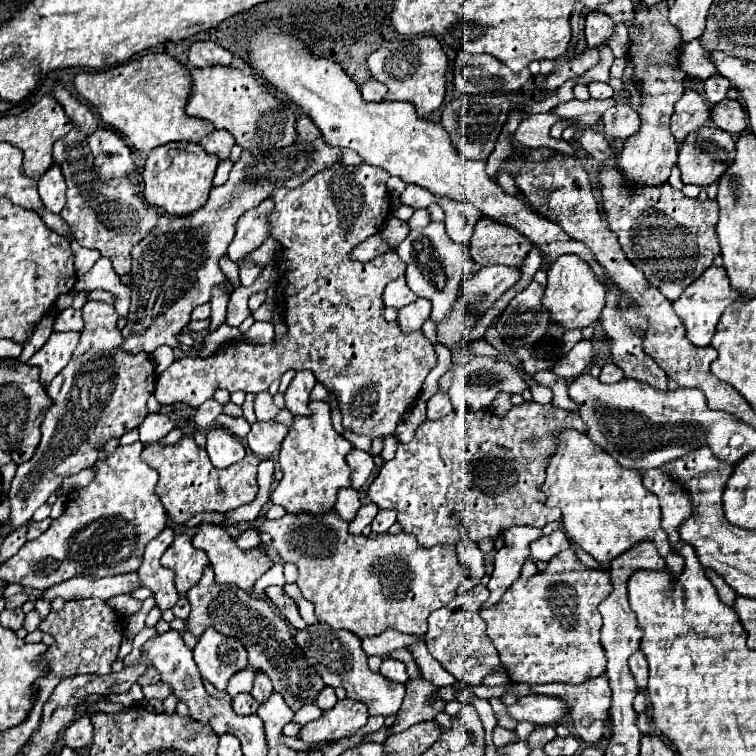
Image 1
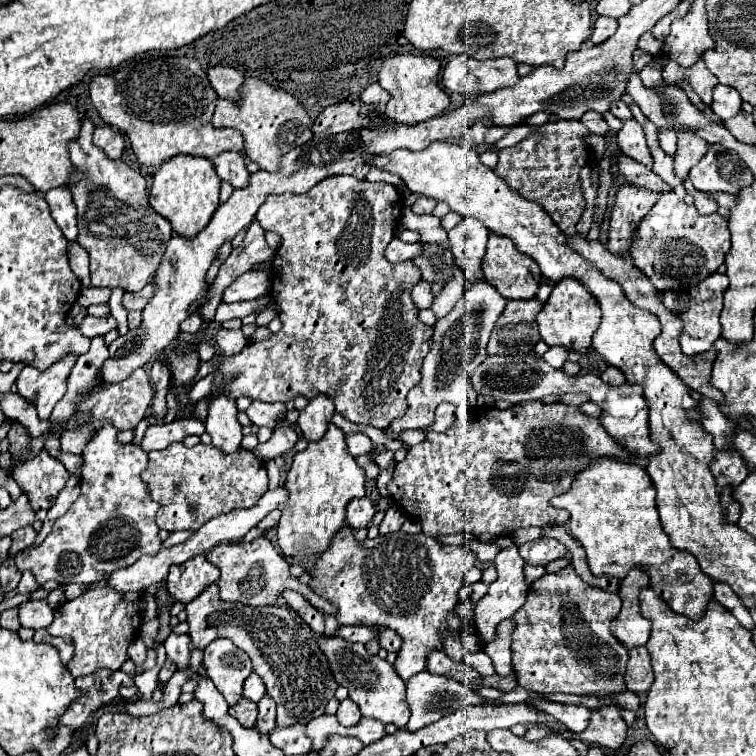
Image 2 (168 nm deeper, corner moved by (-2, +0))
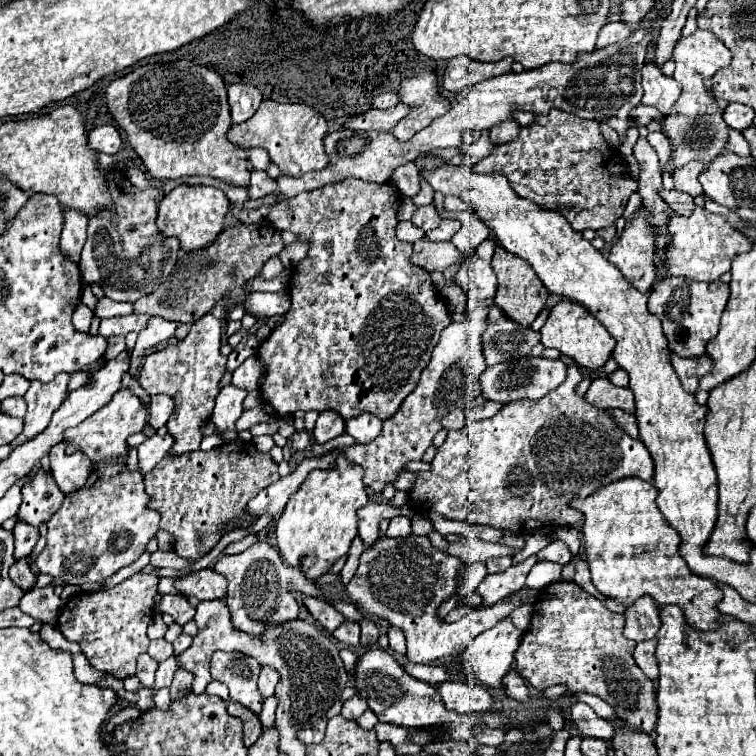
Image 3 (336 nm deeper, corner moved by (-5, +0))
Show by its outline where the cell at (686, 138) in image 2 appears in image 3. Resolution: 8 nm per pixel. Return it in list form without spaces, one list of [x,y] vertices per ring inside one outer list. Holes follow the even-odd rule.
[[[690,162],[682,168],[678,168],[672,178],[674,178],[674,188],[688,192],[690,196],[698,196],[702,194],[702,186],[698,182],[698,174],[704,170],[706,166],[702,166],[702,162]]]

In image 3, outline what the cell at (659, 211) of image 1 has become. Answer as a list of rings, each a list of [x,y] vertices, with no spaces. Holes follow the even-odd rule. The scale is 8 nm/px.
[[[694,206],[690,216],[670,214],[666,230],[670,234],[670,242],[664,250],[664,274],[660,280],[682,276],[700,282],[714,282],[730,270],[730,262],[736,254],[750,250],[750,240],[742,232],[732,228],[724,216],[712,214],[702,206]]]

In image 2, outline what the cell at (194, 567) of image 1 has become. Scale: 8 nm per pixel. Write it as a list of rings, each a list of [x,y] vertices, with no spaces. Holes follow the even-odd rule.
[[[195,556],[179,566],[171,566],[167,576],[167,592],[177,602],[189,604],[217,580],[219,580],[219,568],[207,562],[205,556]]]

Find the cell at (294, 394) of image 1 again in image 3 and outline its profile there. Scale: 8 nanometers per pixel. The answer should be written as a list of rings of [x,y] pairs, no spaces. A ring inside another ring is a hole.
[[[324,410],[316,420],[312,436],[318,444],[324,444],[330,438],[340,436],[342,432],[344,432],[344,420],[340,418],[340,414],[334,412],[334,410]]]

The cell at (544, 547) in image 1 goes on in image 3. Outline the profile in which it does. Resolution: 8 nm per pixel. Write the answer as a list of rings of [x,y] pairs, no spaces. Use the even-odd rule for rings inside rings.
[[[552,540],[544,550],[540,550],[538,560],[548,560],[548,562],[558,562],[562,566],[566,566],[572,560],[572,554],[568,550],[568,546],[562,540]]]

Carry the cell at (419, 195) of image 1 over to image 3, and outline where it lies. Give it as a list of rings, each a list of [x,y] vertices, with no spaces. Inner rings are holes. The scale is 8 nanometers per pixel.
[[[428,204],[428,206],[420,206],[414,212],[412,222],[422,230],[432,230],[432,228],[436,228],[440,224],[440,216],[438,216],[438,210],[434,208],[434,204]]]

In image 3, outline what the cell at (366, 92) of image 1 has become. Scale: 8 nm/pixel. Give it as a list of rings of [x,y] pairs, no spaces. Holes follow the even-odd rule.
[[[384,92],[384,94],[378,94],[374,100],[372,100],[372,106],[374,108],[392,108],[398,104],[398,94],[394,92]]]

